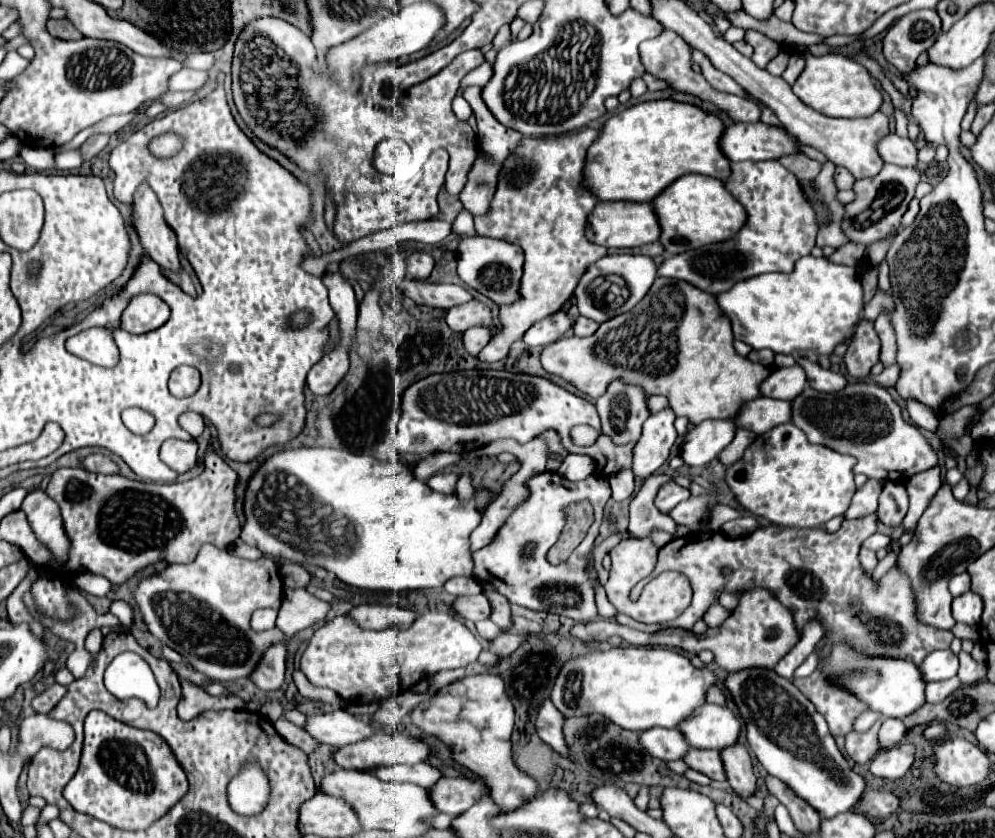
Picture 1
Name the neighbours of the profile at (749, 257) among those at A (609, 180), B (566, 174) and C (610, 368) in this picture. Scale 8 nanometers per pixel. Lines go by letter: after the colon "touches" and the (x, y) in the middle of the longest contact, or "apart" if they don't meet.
A: touches (730, 172)
B: apart
C: touches (688, 283)

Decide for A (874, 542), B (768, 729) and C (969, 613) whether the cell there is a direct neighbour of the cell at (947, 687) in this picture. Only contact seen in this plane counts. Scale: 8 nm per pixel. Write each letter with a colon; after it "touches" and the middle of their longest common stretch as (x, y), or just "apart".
A: apart
B: apart
C: apart

